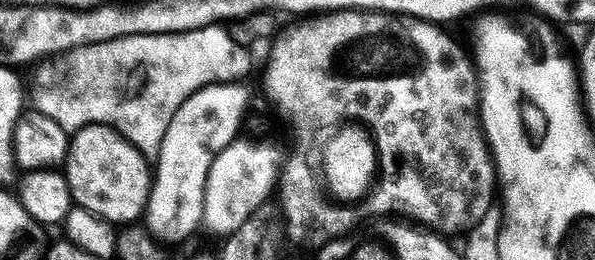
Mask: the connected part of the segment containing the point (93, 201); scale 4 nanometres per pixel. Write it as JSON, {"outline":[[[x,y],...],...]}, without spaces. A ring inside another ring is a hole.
{"outline":[[[88,124],[72,133],[63,171],[76,207],[91,210],[91,214],[114,226],[132,225],[144,217],[151,183],[150,161],[114,128],[105,124]]]}

